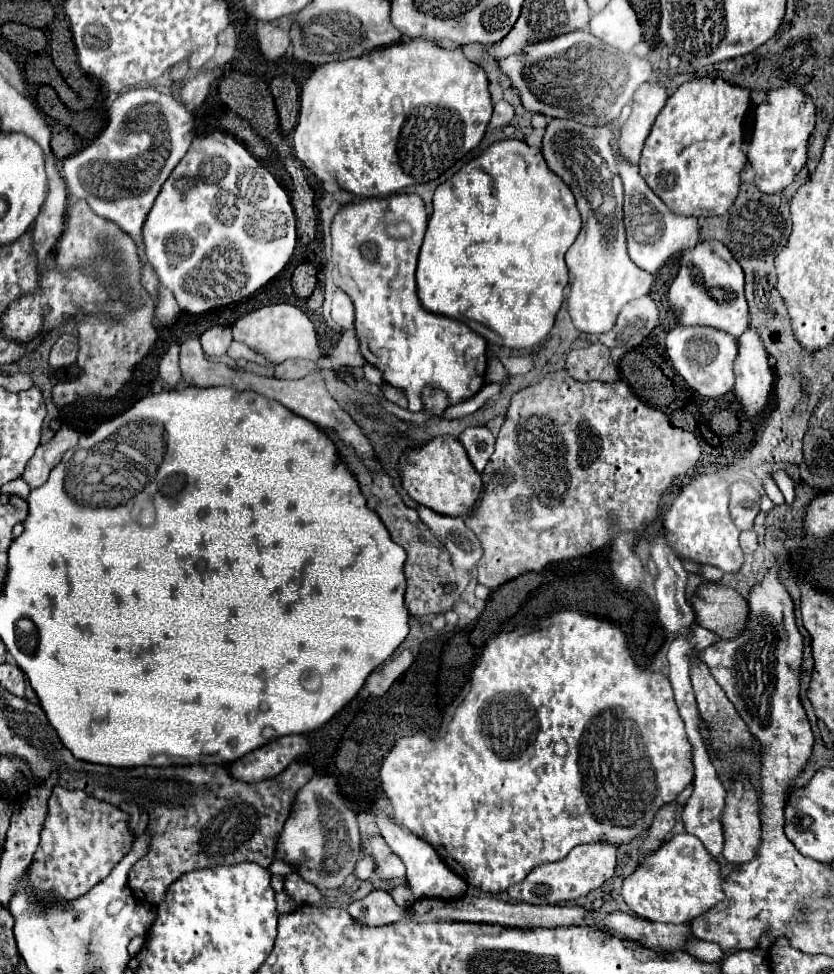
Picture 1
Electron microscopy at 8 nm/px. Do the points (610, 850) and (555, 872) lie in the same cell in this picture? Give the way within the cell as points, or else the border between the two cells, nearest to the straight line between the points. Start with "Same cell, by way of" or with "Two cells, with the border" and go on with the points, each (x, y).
Same cell, by way of (576, 869), (556, 877)

